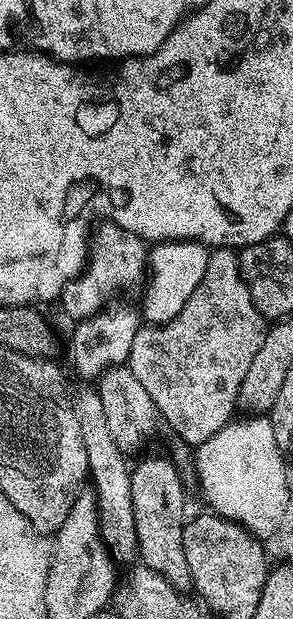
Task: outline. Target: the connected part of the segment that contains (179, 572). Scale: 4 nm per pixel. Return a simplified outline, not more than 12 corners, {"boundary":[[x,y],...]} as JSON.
{"boundary":[[174,462],[131,468],[138,559],[176,588],[191,575]]}

